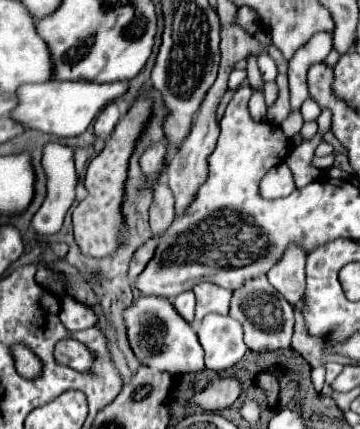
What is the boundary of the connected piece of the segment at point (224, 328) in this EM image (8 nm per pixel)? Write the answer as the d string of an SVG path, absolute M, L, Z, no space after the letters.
M207 315L197 327L197 337L205 351L205 367L213 371L233 367L247 349L239 323L229 315Z

